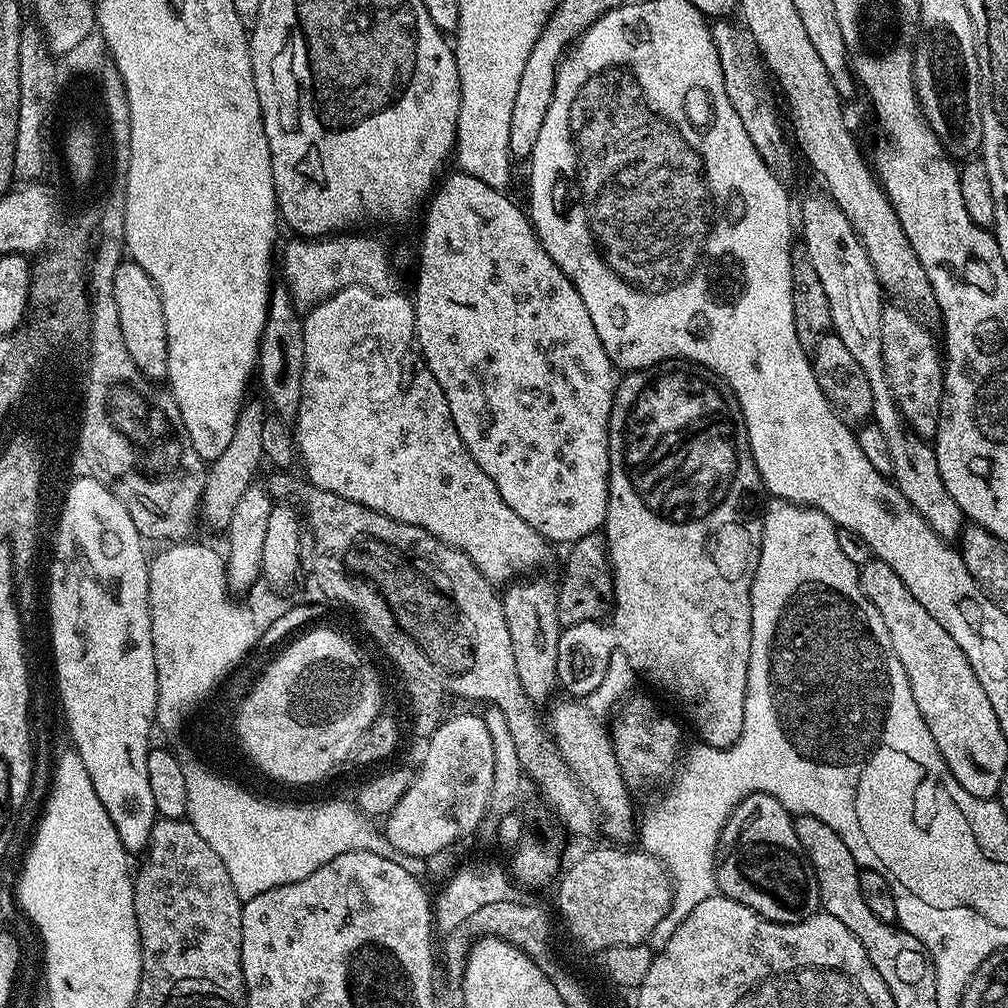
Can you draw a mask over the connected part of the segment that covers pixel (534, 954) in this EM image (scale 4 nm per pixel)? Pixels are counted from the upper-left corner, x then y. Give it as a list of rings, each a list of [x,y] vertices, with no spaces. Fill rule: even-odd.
[[[515,900],[508,903],[489,904],[481,907],[479,911],[470,916],[465,927],[452,932],[452,944],[460,944],[460,974],[456,976],[456,992],[464,992],[465,962],[468,956],[468,950],[472,945],[472,937],[492,936],[499,940],[510,941],[517,948],[522,949],[524,953],[536,962],[536,965],[546,976],[548,972],[569,972],[569,967],[556,956],[555,952],[546,942],[552,934],[552,920],[549,914],[536,904],[528,904],[523,900]]]

